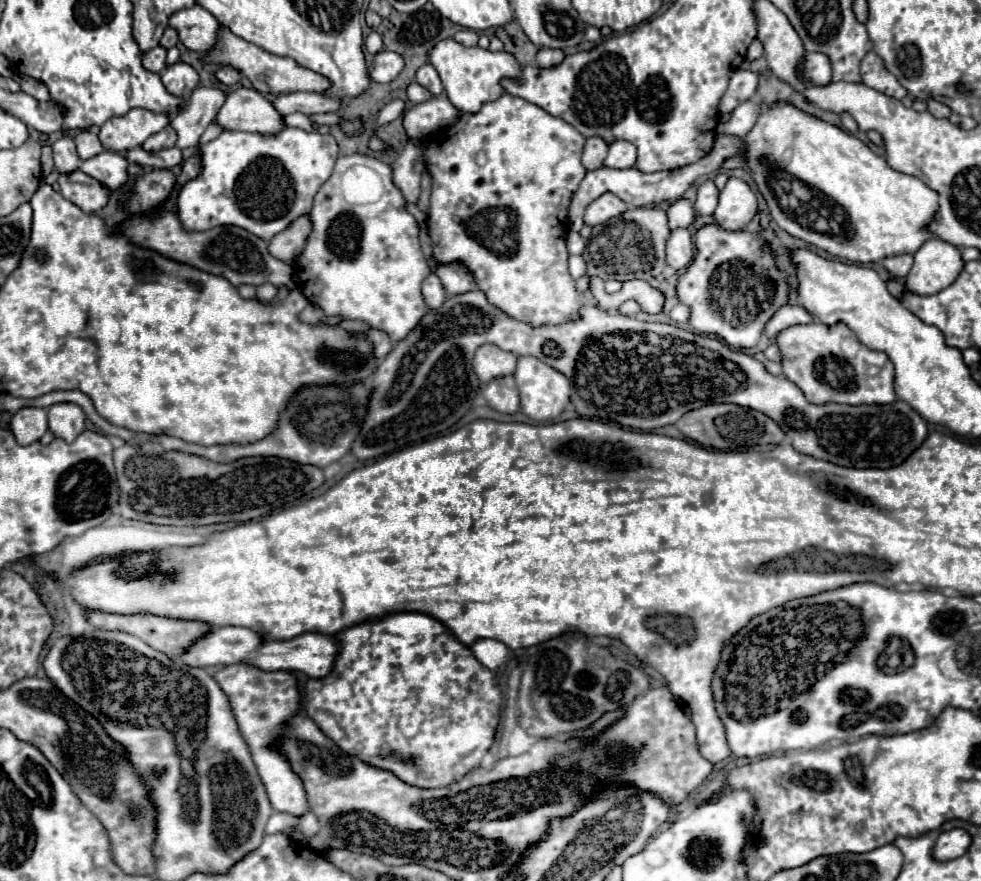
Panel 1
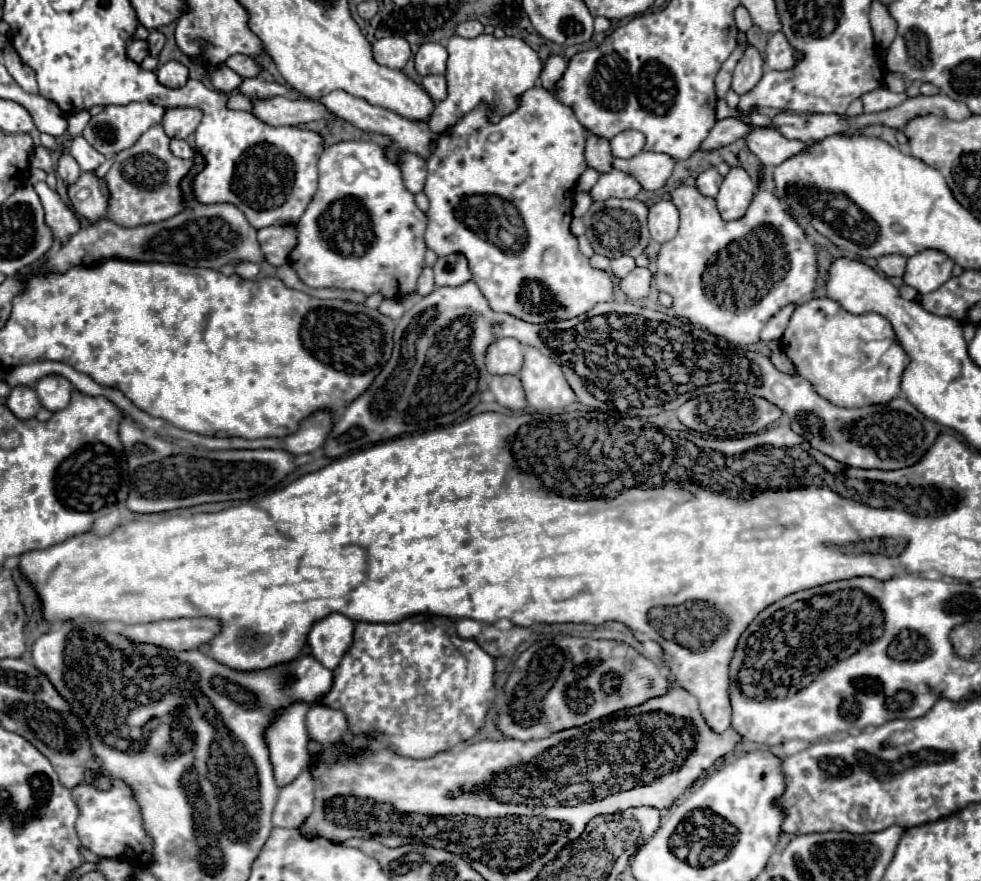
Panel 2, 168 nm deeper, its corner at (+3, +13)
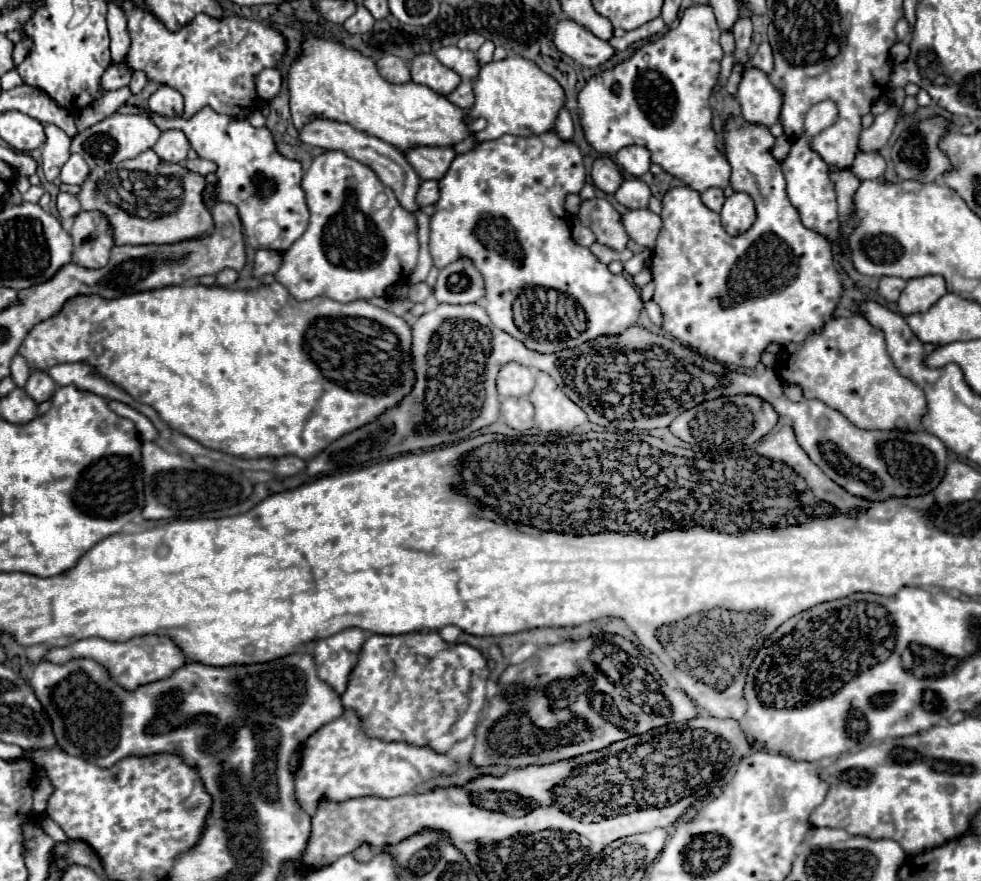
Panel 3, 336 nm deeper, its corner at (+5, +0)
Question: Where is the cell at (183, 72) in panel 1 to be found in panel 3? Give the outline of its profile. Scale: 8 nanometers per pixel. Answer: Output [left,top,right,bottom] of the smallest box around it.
[148,84,184,116]

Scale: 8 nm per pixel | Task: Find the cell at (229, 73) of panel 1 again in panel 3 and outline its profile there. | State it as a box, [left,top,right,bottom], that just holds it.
[256,68,280,100]

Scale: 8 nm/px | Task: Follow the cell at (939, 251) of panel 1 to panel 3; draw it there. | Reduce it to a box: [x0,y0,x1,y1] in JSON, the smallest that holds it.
[898,276,946,316]

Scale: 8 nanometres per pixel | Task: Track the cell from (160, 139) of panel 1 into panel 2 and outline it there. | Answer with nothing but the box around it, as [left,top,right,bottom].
[104,125,194,227]

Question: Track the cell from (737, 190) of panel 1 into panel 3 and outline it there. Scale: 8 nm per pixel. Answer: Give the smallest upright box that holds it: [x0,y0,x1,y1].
[720,192,756,236]

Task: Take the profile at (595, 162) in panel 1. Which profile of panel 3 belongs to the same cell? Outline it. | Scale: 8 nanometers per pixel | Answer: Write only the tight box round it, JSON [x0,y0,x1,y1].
[590,156,624,194]

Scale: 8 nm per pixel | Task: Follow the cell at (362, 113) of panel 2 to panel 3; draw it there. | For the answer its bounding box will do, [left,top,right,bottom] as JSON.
[402,146,456,180]

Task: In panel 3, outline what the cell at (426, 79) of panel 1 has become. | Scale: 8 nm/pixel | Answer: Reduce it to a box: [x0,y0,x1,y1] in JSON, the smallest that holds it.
[410,54,460,94]

